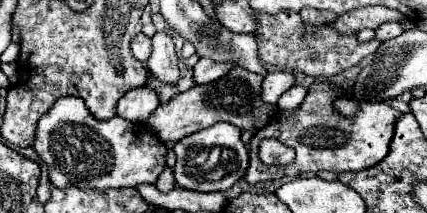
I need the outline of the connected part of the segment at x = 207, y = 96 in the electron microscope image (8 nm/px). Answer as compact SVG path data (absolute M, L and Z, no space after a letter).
M233 68L219 80L207 84L207 86L193 86L187 92L181 92L173 96L167 104L161 104L151 116L149 116L149 128L155 132L155 136L165 142L177 142L197 130L203 130L207 126L213 126L217 122L229 122L237 126L241 132L259 132L265 128L265 124L275 116L277 106L267 104L261 98L261 84L263 78L259 74L253 74L245 68Z

